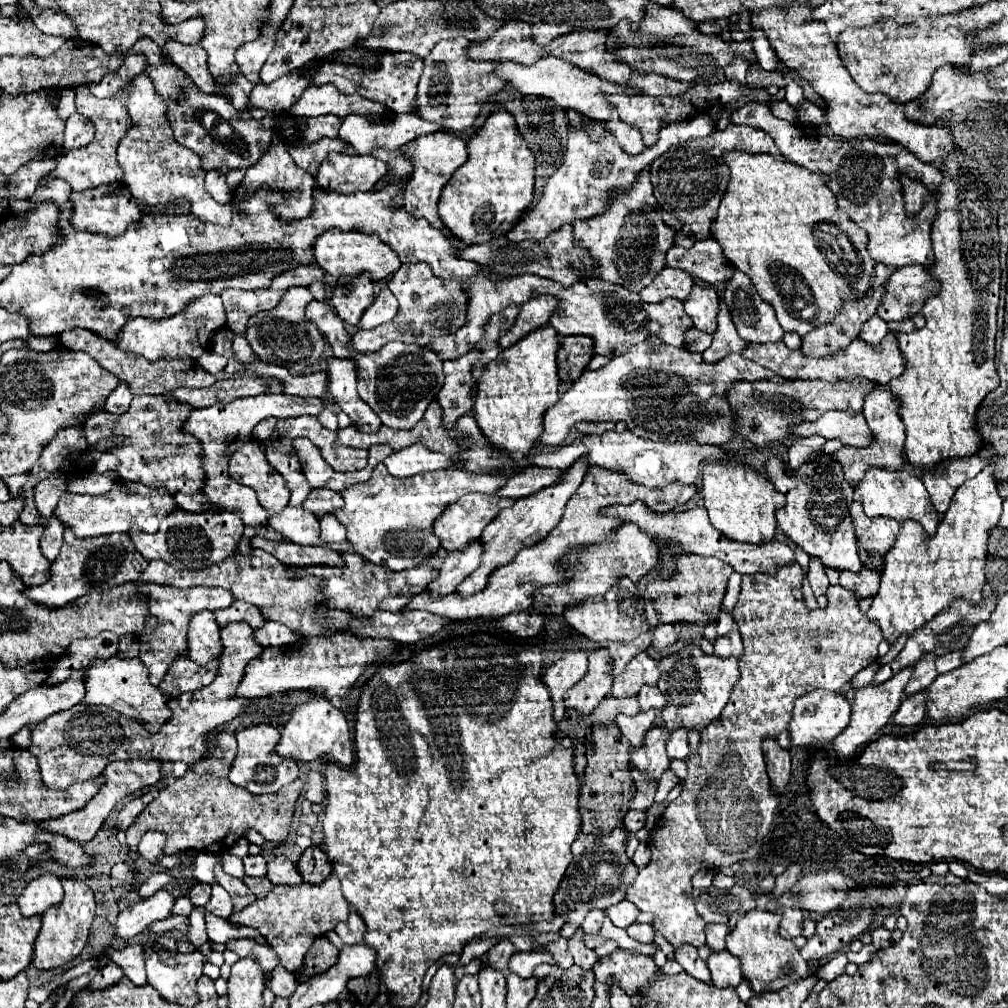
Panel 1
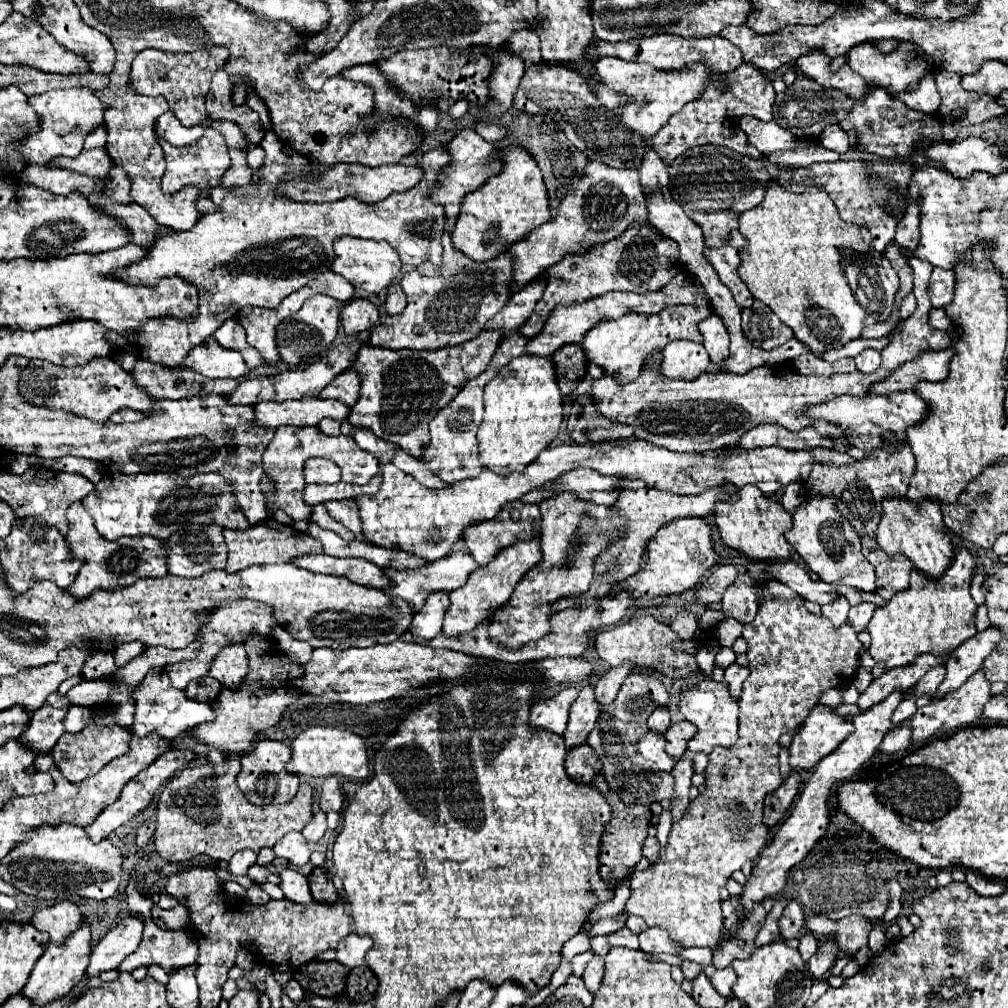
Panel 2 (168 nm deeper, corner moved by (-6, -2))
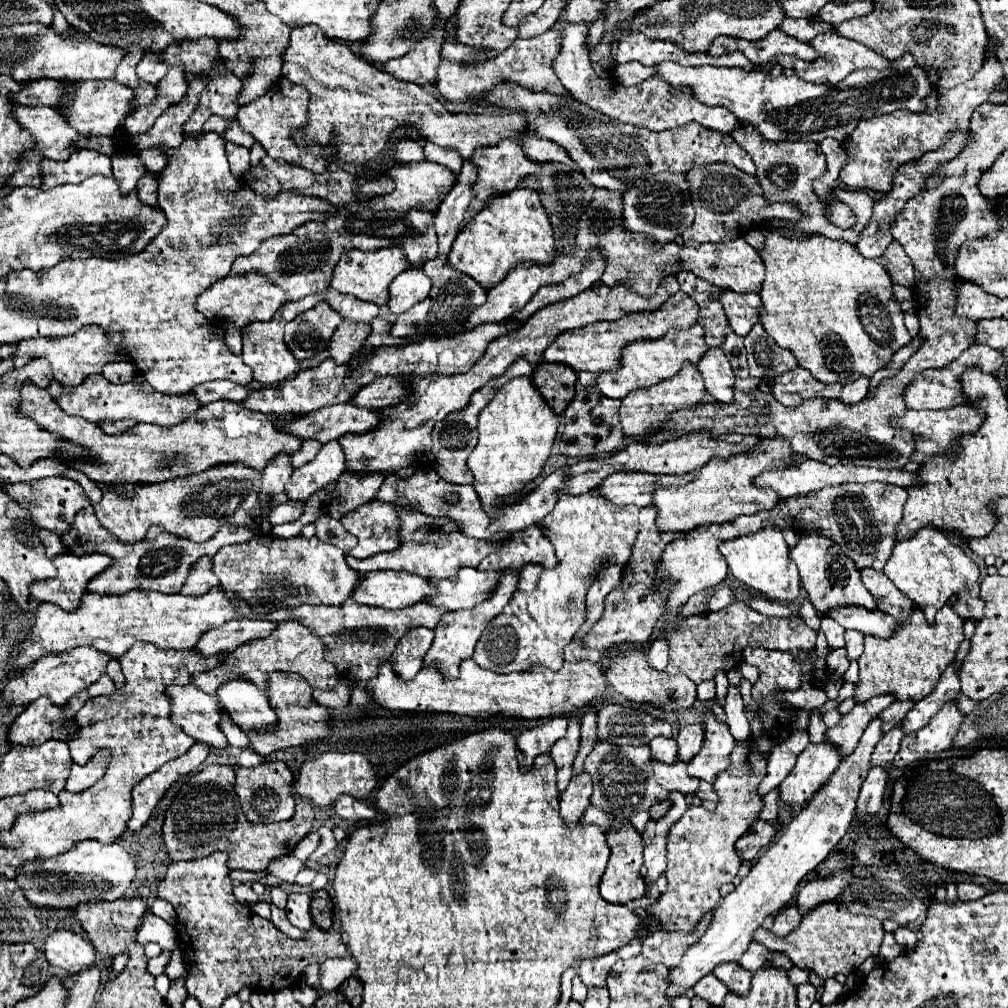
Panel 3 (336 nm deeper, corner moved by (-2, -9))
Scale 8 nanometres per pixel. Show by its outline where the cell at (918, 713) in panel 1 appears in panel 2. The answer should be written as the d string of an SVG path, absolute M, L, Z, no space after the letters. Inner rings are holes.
M904 720L904 722L900 722L900 726L892 728L892 730L886 734L886 738L882 740L880 750L882 750L884 754L892 754L892 752L902 752L902 750L906 750L906 748L910 746L910 742L912 742L910 724L912 724L912 720Z

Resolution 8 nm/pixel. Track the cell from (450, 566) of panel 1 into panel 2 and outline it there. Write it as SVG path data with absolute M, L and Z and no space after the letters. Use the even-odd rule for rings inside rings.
M432 592L432 596L428 596L428 602L416 612L410 626L416 636L434 638L442 630L444 612L448 610L448 594L450 592Z

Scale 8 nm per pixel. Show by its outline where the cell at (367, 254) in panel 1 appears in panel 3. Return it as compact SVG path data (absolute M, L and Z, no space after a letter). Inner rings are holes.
M400 247L392 249L378 249L378 251L348 251L340 257L330 287L344 293L344 295L354 295L356 299L362 301L372 301L376 305L386 305L390 299L390 283L408 269L408 259L404 259L404 251Z

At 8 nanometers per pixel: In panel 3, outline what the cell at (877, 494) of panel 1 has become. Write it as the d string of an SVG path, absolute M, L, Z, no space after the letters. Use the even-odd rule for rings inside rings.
M924 527L918 531L912 539L900 541L894 545L894 553L888 559L884 573L894 581L894 585L908 595L908 599L914 603L914 607L922 609L928 623L934 621L934 615L938 609L942 609L952 597L956 597L956 603L952 603L952 609L964 619L980 621L984 617L984 601L980 599L980 569L976 563L954 543L948 539L946 533Z

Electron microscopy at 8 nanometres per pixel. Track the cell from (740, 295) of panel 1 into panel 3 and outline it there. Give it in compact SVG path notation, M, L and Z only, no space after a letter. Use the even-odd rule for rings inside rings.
M756 325L744 339L750 363L750 377L776 379L798 367L792 353L780 349L762 325Z

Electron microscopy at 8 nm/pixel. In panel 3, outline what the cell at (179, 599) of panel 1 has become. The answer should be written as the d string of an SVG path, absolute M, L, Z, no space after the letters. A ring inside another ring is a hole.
M282 621L278 623L278 629L270 637L256 639L238 647L236 651L226 655L226 661L220 667L194 675L192 683L204 693L216 693L220 683L226 683L228 679L244 677L244 679L252 679L252 683L256 683L258 687L262 687L262 691L266 691L268 675L272 671L284 671L284 673L302 675L314 689L332 691L342 677L338 675L336 665L324 657L324 651L326 651L324 643L310 629L306 629L296 621Z

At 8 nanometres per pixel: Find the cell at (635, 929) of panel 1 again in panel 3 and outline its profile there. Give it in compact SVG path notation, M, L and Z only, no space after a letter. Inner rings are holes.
M713 911L706 913L703 922L696 925L694 933L682 933L682 931L654 931L646 939L642 939L642 955L652 959L654 963L664 963L668 967L676 967L680 963L684 951L700 941L704 931L712 921Z

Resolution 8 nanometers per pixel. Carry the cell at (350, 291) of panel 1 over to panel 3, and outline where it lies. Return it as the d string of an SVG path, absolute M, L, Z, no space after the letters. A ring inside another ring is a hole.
M342 321L342 325L330 339L330 359L334 359L338 365L346 365L352 357L358 355L360 347L368 337L368 331L370 325L366 323Z

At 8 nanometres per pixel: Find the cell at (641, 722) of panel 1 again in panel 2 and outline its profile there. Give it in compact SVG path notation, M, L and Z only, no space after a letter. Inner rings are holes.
M646 732L646 736L642 736L642 740L636 742L636 750L646 758L652 760L660 770L670 772L676 764L676 760L672 760L666 752L664 752L664 738L656 736L656 732Z

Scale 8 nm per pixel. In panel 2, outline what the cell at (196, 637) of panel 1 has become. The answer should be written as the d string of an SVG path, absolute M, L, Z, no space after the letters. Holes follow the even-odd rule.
M228 644L222 648L222 652L216 654L212 660L212 668L208 670L208 676L216 678L222 686L238 688L246 676L248 658L242 644Z

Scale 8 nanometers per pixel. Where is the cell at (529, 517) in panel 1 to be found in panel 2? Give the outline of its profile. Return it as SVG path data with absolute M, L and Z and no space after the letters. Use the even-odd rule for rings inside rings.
M540 532L532 536L532 540L516 540L516 544L510 544L508 548L502 548L492 562L486 566L480 566L476 572L472 572L464 586L460 586L456 592L450 594L450 608L444 618L444 632L450 636L456 636L460 632L468 632L480 622L488 620L492 612L500 606L504 606L510 600L512 590L516 588L518 580L532 570L542 560L540 552Z

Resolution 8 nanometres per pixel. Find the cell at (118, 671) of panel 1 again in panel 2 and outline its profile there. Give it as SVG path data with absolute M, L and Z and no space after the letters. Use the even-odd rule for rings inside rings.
M152 668L152 672L146 674L146 678L134 688L132 694L134 694L132 698L136 702L134 704L136 712L134 712L134 724L130 730L134 732L134 736L140 736L140 738L148 736L152 732L158 732L160 736L170 740L170 738L176 738L194 726L210 722L214 718L214 712L210 710L208 704L192 700L186 696L184 690L176 690L170 686L166 668Z

